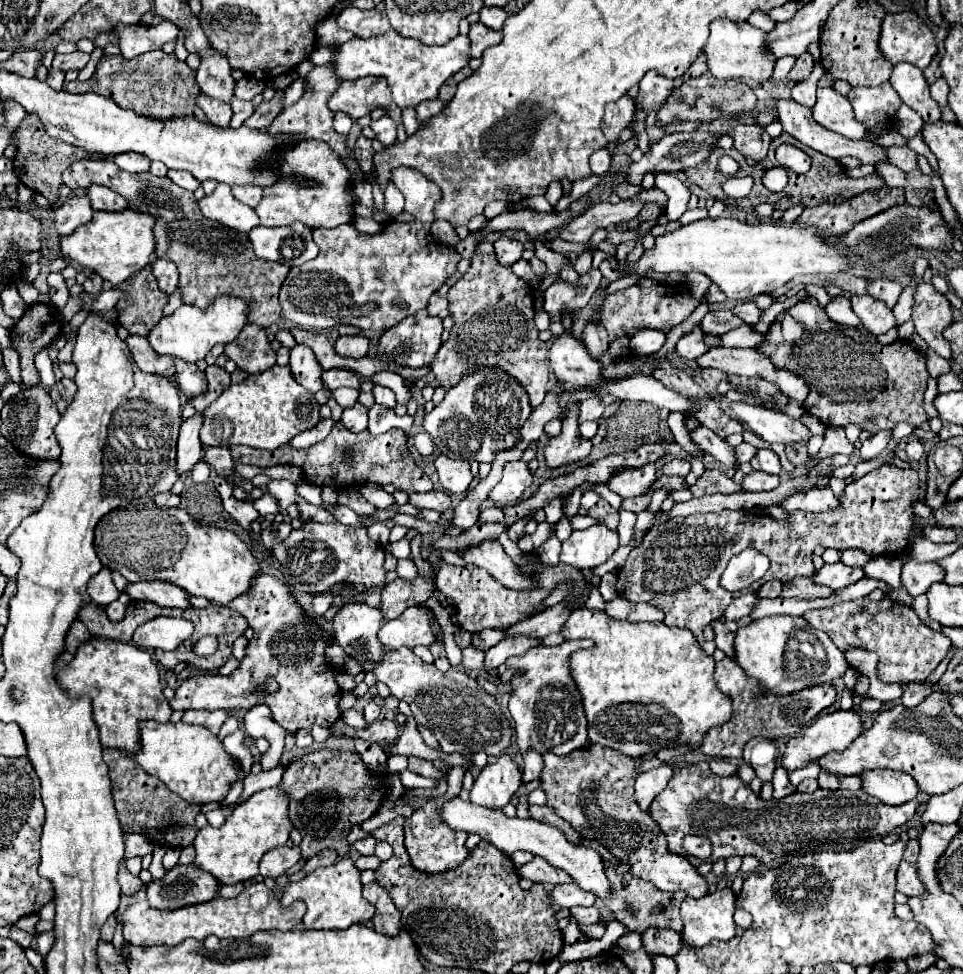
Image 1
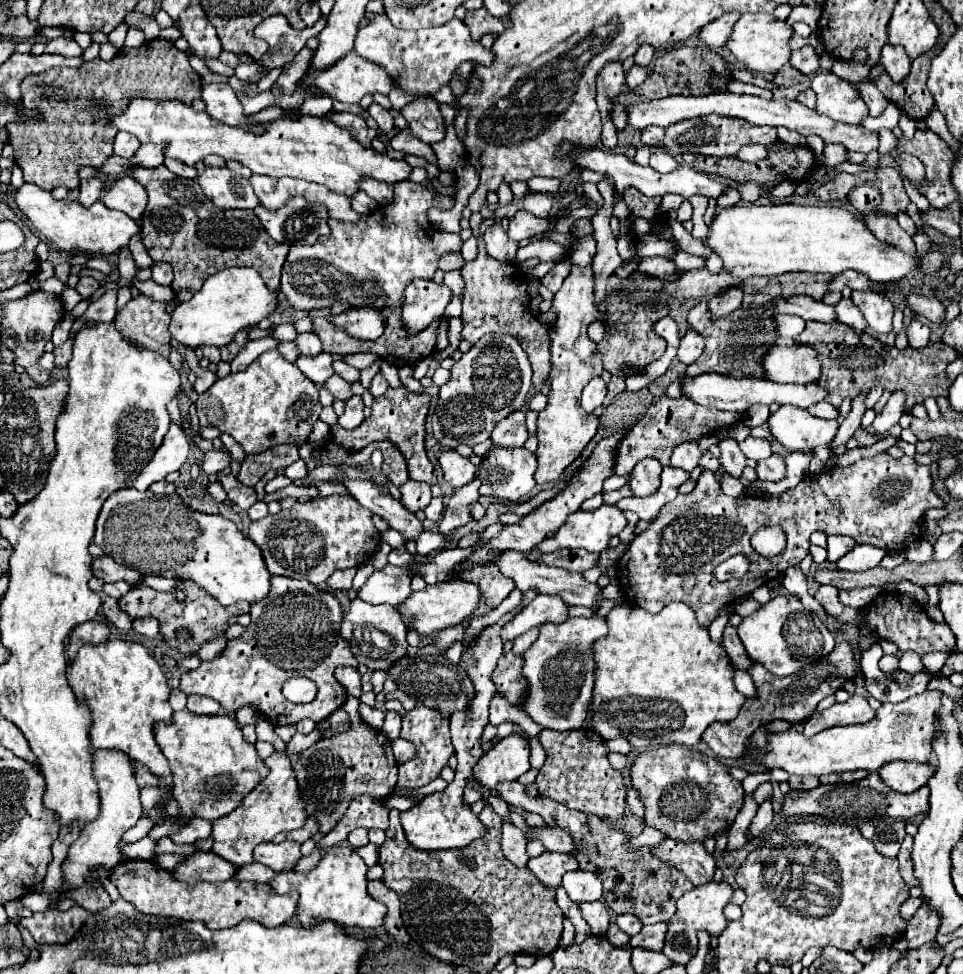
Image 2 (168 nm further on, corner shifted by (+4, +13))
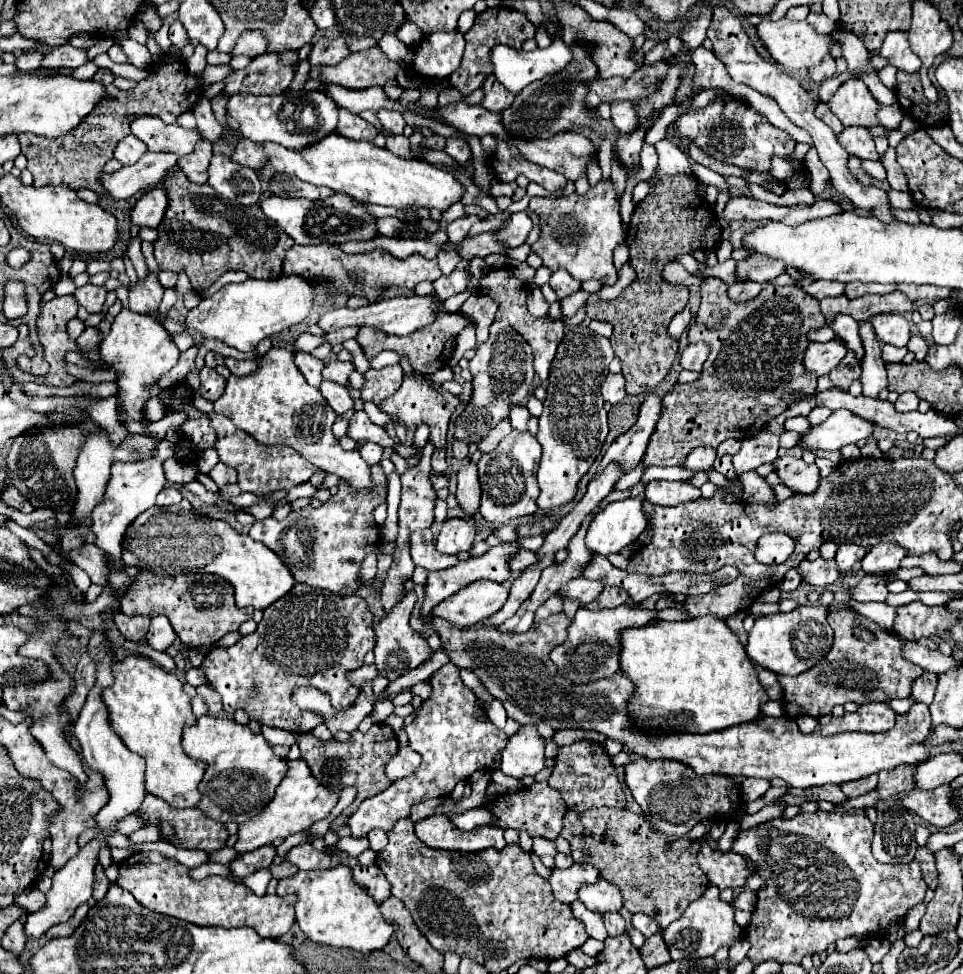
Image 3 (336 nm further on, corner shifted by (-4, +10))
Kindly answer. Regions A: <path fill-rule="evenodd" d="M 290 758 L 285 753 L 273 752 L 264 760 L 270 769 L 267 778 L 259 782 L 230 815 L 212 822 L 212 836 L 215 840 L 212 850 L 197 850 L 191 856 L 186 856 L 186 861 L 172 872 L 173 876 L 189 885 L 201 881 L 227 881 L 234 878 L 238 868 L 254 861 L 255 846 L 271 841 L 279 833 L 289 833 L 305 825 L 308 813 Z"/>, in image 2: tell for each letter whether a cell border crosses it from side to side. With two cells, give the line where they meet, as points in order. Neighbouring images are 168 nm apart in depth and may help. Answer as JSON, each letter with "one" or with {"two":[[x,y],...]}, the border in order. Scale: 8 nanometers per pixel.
{"A":{"two":[[211,850],[231,862],[237,868]]}}

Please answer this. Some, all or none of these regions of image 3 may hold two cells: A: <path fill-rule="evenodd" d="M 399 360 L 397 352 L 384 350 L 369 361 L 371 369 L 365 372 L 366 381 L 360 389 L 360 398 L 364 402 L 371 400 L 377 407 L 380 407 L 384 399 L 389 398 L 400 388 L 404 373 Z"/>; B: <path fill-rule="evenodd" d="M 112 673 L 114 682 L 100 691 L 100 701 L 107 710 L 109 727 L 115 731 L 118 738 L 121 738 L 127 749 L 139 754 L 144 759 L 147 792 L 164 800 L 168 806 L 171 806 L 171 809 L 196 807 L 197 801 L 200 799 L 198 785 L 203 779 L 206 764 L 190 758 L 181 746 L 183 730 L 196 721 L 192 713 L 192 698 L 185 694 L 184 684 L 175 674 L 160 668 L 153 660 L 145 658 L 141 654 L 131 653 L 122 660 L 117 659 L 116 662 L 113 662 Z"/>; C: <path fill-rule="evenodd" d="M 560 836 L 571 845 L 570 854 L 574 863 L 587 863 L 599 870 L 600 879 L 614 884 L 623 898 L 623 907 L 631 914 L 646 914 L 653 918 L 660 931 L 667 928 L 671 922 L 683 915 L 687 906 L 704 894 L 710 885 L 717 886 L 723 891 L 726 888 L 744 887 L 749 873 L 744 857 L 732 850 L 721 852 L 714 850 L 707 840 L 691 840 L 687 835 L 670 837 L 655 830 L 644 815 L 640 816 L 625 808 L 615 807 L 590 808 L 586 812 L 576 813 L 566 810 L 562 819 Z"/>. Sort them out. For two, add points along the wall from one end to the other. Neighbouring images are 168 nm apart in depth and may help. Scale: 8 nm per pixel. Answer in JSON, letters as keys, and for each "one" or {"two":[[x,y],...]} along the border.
{"A":{"two":[[398,364],[385,365],[378,369],[371,368]]},"B":"one","C":{"two":[[699,841],[698,850],[695,854],[696,863],[710,884]]}}

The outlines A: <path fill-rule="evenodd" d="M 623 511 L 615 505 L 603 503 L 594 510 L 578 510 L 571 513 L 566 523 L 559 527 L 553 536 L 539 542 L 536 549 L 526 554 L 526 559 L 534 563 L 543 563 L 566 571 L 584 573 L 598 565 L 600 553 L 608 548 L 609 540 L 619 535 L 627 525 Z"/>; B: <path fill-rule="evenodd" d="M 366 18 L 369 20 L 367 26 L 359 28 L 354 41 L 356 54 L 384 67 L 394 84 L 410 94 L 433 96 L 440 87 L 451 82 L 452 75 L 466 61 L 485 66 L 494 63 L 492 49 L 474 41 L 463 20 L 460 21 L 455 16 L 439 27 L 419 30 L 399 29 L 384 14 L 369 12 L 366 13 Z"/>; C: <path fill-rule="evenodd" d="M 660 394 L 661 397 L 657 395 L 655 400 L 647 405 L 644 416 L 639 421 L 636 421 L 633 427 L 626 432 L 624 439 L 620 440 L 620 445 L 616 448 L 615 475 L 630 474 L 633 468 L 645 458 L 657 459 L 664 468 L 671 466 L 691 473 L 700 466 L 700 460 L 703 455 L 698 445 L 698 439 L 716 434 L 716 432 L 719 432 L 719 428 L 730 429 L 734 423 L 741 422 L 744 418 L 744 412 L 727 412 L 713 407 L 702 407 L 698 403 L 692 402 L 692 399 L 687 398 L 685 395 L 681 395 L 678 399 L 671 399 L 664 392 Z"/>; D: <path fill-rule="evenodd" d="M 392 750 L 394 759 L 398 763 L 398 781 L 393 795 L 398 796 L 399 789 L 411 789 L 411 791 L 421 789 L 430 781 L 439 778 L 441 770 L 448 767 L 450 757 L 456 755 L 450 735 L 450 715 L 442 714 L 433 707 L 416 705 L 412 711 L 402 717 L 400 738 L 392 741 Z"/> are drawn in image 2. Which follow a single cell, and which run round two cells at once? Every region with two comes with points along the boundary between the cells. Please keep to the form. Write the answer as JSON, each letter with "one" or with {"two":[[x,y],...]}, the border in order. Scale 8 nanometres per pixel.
{"A":{"two":[[536,549],[543,552],[551,552],[566,547],[568,549],[585,549],[599,554]]},"B":"one","C":{"two":[[697,442],[694,440],[681,442],[671,452],[670,465]]},"D":{"two":[[400,738],[408,740],[415,747],[415,751],[412,758],[398,765]]}}

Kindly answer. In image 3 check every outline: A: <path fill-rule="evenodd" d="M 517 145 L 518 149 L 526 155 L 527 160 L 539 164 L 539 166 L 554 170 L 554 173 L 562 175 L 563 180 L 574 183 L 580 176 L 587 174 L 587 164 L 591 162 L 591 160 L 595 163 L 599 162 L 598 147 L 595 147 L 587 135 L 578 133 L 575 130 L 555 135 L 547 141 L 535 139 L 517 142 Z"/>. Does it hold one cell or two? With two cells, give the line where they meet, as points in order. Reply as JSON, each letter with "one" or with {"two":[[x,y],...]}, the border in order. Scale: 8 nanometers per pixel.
{"A":"one"}

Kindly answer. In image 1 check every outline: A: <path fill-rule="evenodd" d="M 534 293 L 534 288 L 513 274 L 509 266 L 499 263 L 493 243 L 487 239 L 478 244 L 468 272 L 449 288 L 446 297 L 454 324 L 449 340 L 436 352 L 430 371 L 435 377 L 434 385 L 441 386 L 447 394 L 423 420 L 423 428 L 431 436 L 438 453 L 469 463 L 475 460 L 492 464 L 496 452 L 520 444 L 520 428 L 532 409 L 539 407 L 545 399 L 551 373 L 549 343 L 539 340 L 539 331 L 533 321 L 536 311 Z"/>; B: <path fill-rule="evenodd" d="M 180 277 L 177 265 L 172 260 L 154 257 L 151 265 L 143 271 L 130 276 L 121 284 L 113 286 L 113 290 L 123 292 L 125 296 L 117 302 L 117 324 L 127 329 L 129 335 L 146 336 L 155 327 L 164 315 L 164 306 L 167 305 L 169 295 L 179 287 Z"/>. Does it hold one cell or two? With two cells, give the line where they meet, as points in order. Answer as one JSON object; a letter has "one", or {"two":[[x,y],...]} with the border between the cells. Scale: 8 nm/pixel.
{"A":{"two":[[447,391],[465,375],[477,368],[499,367],[518,382],[532,408]]},"B":{"two":[[149,266],[157,285],[168,295]]}}

